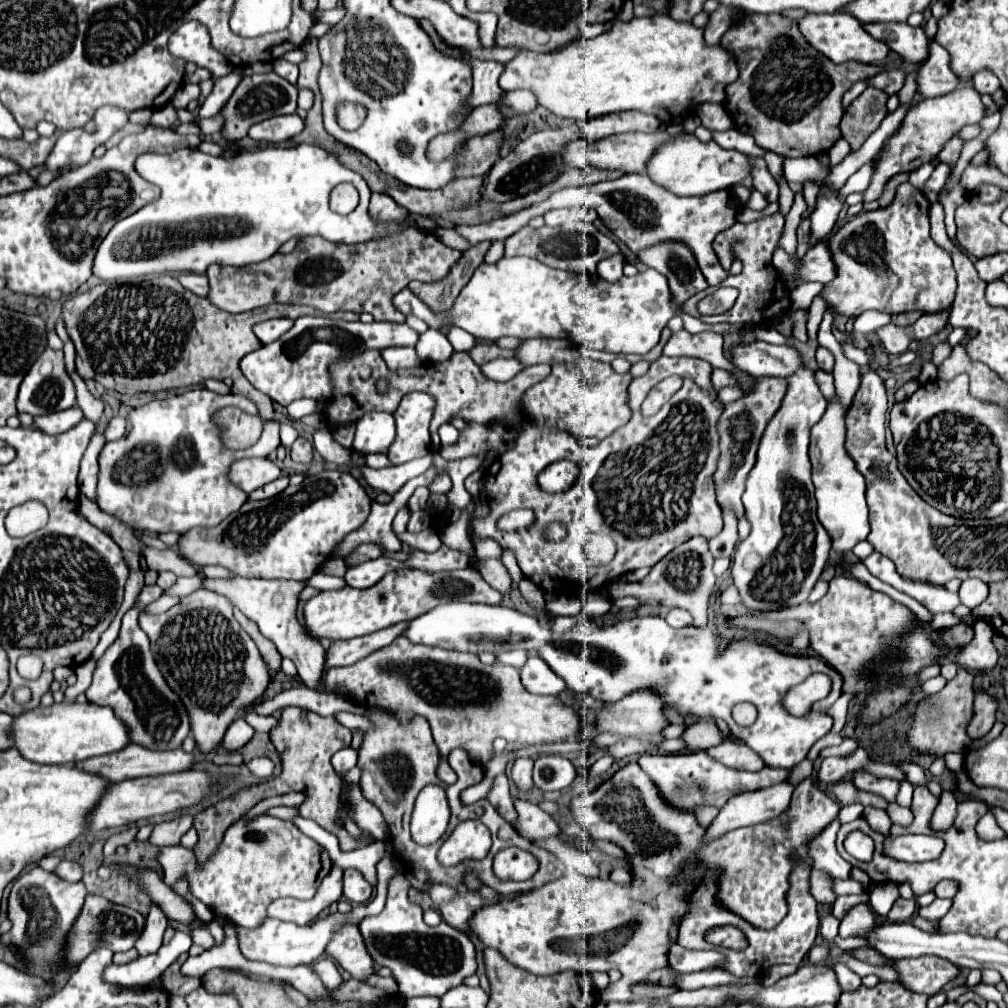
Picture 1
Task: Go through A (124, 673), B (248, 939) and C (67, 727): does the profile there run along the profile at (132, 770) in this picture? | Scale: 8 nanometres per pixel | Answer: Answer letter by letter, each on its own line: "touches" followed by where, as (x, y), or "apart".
A: touches (154, 748)
B: apart
C: touches (103, 755)

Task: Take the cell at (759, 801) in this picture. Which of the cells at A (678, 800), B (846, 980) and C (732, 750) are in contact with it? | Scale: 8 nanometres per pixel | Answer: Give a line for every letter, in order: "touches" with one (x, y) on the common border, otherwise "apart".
A: touches (752, 790)
B: apart
C: apart

